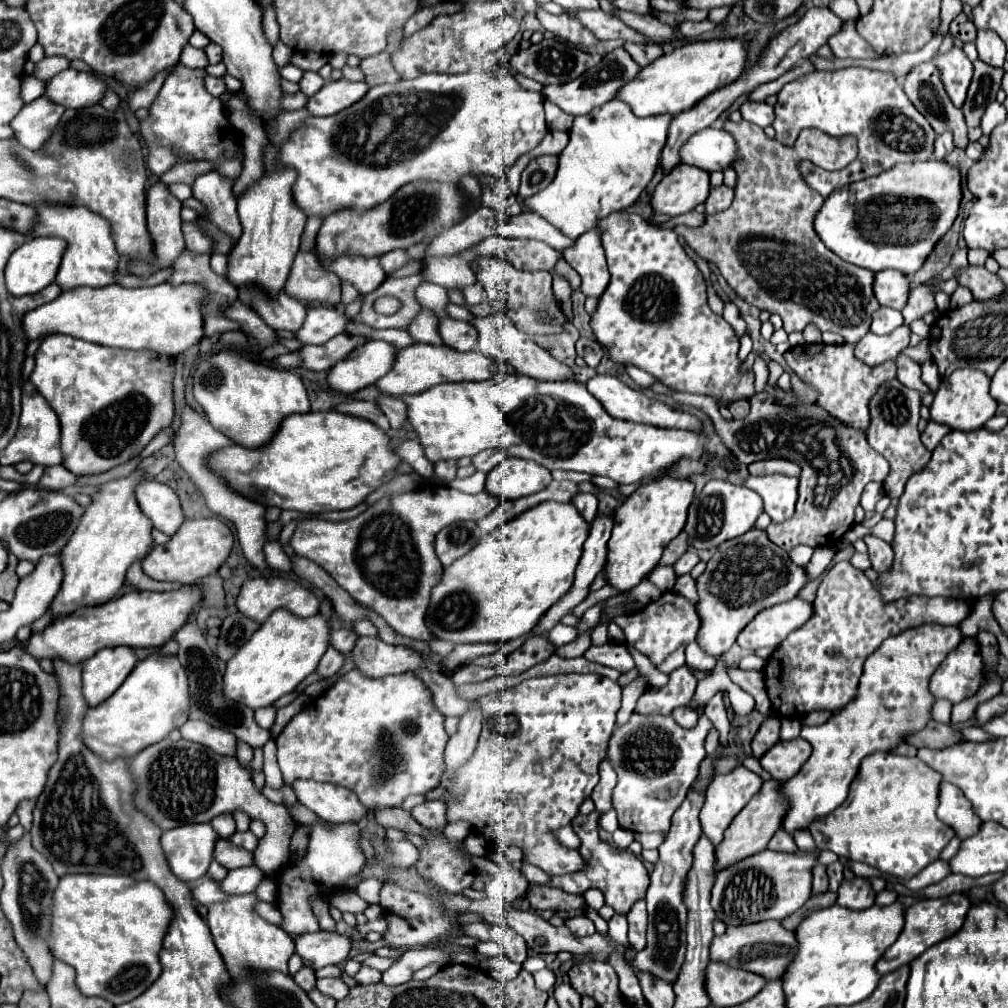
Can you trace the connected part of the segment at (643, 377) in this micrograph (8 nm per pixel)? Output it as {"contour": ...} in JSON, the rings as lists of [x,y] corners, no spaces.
{"contour":[[[626,367],[626,371],[628,371],[628,375],[630,375],[640,387],[644,387],[644,389],[648,389],[648,387],[652,387],[652,385],[658,383],[658,379],[654,379],[652,375],[648,375],[646,371],[642,371],[642,369],[638,369],[638,367]]]}

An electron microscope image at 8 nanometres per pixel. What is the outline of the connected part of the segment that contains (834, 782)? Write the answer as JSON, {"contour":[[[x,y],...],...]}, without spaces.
{"contour":[[[938,623],[912,627],[886,639],[866,659],[858,693],[852,703],[834,713],[824,725],[802,725],[800,737],[812,745],[812,755],[794,777],[780,783],[780,795],[786,797],[784,831],[792,835],[794,831],[808,829],[816,819],[822,819],[840,807],[848,795],[848,785],[856,777],[858,765],[866,755],[890,751],[902,743],[908,733],[920,731],[932,719],[935,697],[928,689],[928,681],[944,657],[964,639],[960,627],[940,627]]]}

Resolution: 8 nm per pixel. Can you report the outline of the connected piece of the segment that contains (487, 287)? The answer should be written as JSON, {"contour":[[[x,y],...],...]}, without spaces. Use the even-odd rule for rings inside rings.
{"contour":[[[480,257],[478,261],[472,261],[472,271],[482,277],[484,291],[488,293],[488,303],[498,311],[508,315],[512,323],[526,331],[526,333],[560,333],[562,325],[566,323],[564,313],[556,305],[556,297],[552,293],[552,275],[546,271],[518,271],[508,261],[496,259],[496,257]]]}

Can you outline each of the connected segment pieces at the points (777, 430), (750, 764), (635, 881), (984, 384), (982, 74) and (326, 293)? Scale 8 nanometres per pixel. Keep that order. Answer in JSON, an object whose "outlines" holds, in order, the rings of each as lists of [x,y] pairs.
{"outlines":[[[[676,393],[672,397],[678,403],[700,407],[712,419],[716,433],[740,463],[750,465],[752,461],[782,457],[792,459],[802,467],[796,513],[792,515],[792,519],[774,523],[766,529],[768,537],[784,551],[790,551],[800,543],[818,547],[838,541],[854,523],[854,509],[860,503],[860,495],[866,483],[882,483],[888,475],[888,461],[868,445],[864,433],[844,427],[840,421],[830,417],[826,411],[820,411],[816,405],[784,409],[764,393],[758,393],[750,399],[752,407],[746,419],[726,421],[718,413],[714,399],[692,393]]],[[[746,757],[746,759],[742,761],[742,765],[744,765],[746,769],[750,769],[750,771],[754,771],[754,773],[760,775],[764,781],[772,779],[770,774],[761,767],[760,763],[758,763],[758,759],[754,759],[754,757]]],[[[604,759],[604,761],[600,763],[600,783],[594,787],[591,796],[594,805],[596,805],[596,809],[594,809],[590,815],[578,815],[578,817],[572,821],[572,829],[574,829],[574,833],[580,837],[580,847],[578,847],[578,851],[580,851],[580,855],[584,855],[584,859],[588,859],[588,867],[584,867],[584,871],[576,871],[576,873],[572,873],[572,875],[552,875],[552,877],[548,879],[548,883],[544,883],[544,885],[558,887],[558,889],[562,889],[562,891],[566,891],[566,893],[584,893],[584,891],[590,889],[590,887],[598,887],[598,889],[604,891],[606,905],[610,905],[616,913],[628,913],[630,907],[636,903],[636,899],[640,899],[640,897],[646,895],[646,889],[648,889],[648,871],[646,871],[642,859],[636,857],[632,851],[612,847],[612,845],[604,843],[604,841],[598,837],[598,819],[602,814],[612,809],[612,789],[614,789],[614,785],[616,785],[616,773],[614,773],[612,765],[608,763],[608,759]]],[[[970,367],[956,369],[948,379],[942,379],[938,391],[934,393],[934,403],[930,405],[930,417],[938,423],[948,425],[950,429],[960,431],[980,429],[990,417],[994,417],[998,409],[998,403],[996,399],[992,399],[988,389],[990,389],[990,377],[984,375],[982,371],[972,371]]],[[[980,59],[974,61],[974,77],[968,87],[966,101],[962,105],[962,113],[966,117],[968,127],[980,125],[980,117],[984,115],[984,109],[988,107],[988,103],[996,99],[1002,75],[1004,75],[1004,69],[990,67]]],[[[298,253],[286,281],[284,291],[302,301],[310,303],[340,303],[340,279],[336,273],[326,271],[326,267],[318,261],[314,253]]]]}

